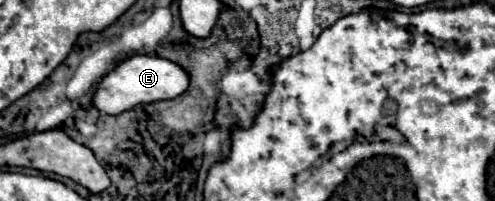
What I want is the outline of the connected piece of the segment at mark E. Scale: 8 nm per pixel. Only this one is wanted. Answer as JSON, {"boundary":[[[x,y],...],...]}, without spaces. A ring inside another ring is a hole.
{"boundary":[[[134,54],[126,60],[122,60],[112,72],[108,72],[96,92],[94,92],[94,106],[102,114],[122,114],[138,104],[150,104],[158,100],[170,100],[186,92],[188,88],[188,74],[182,66],[178,66],[172,60],[160,58],[160,56],[146,56],[146,54]]]}

